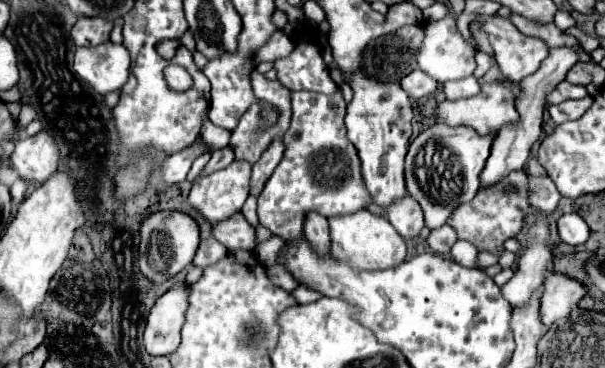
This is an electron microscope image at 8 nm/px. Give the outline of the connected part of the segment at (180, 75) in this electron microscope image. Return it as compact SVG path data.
M168 65L168 67L164 69L164 75L166 75L168 85L170 85L174 91L186 91L186 89L192 85L192 77L186 73L184 67Z

